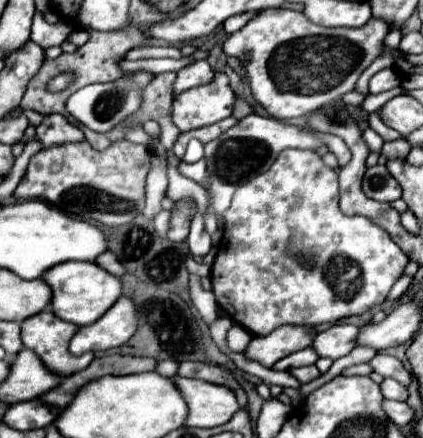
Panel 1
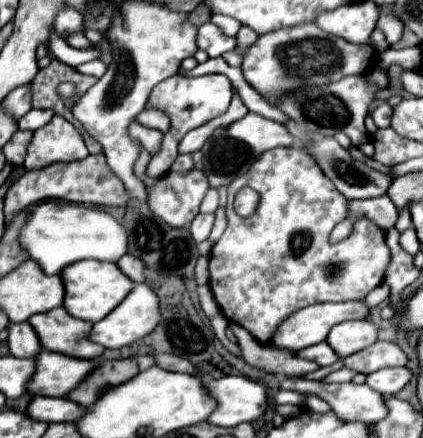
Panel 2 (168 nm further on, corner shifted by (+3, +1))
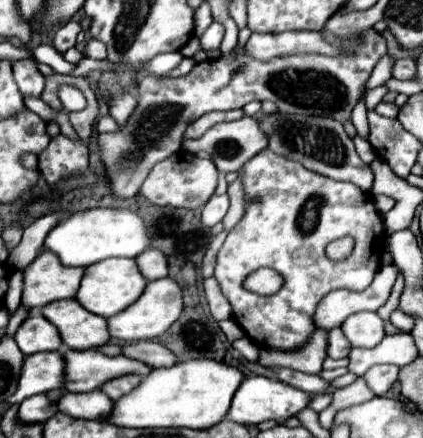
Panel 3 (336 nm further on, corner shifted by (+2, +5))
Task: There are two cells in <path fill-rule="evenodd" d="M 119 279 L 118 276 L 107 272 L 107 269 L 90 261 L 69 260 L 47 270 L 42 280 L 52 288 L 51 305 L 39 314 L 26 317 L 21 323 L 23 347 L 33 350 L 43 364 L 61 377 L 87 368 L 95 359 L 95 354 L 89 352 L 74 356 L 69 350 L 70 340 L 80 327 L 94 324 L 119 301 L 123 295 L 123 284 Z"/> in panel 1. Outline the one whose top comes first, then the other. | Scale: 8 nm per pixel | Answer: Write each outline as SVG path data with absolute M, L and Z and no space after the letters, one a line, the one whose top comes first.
M81 260L62 262L54 269L47 270L42 276L42 280L52 288L50 307L53 313L65 322L79 327L94 324L119 301L123 295L123 284L119 279L94 262Z
M51 307L44 308L44 310L31 317L26 317L21 323L21 338L23 341L23 347L28 350L33 350L35 354L39 355L39 359L43 364L46 364L52 372L61 375L61 377L67 377L75 372L87 368L91 361L95 359L95 354L89 352L80 356L74 356L69 350L69 343L71 338L80 329L76 324L71 322L65 322L62 318L56 316L53 313Z

